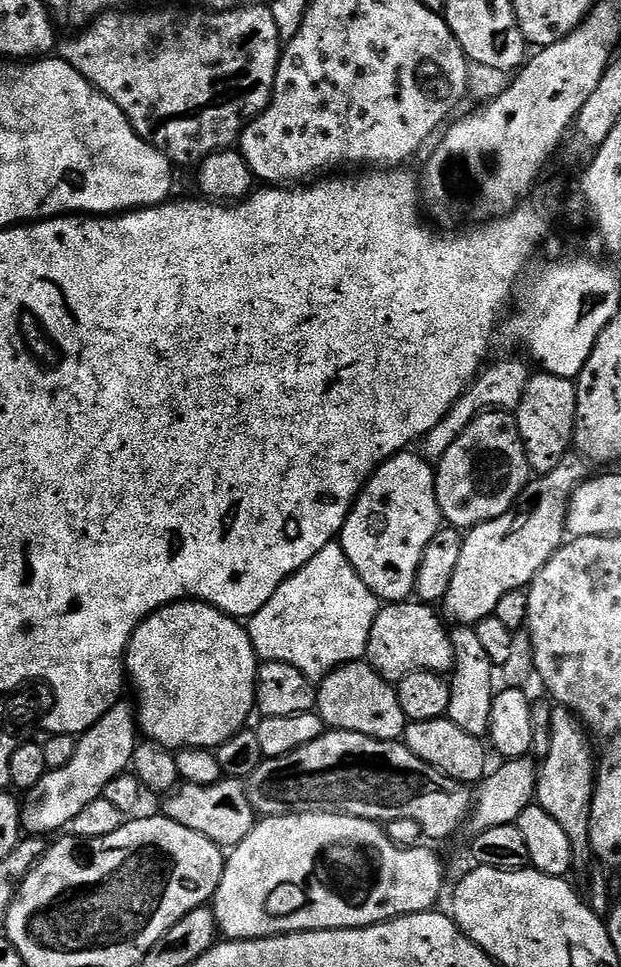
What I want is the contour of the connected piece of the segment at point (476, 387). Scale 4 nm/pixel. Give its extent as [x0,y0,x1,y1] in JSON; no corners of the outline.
[422,360,530,462]

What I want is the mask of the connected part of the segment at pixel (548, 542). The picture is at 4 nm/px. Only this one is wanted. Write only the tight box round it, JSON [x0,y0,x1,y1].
[442,454,589,625]

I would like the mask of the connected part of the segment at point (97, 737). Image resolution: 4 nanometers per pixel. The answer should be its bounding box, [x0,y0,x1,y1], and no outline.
[20,702,138,838]

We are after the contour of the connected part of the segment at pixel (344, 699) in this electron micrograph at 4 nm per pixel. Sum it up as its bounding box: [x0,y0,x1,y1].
[315,662,410,741]

